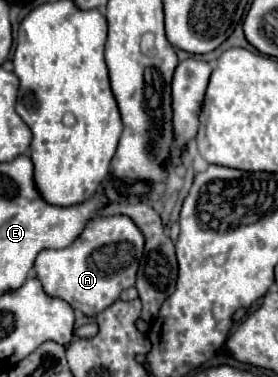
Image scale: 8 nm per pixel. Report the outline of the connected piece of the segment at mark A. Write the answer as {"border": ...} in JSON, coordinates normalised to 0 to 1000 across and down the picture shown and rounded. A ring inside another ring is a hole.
{"border":[[[342,576],[248,655],[155,660],[126,687],[126,735],[176,788],[241,798],[270,825],[313,841],[349,841],[428,793],[442,767],[486,756],[514,645],[507,613],[464,576]]]}

